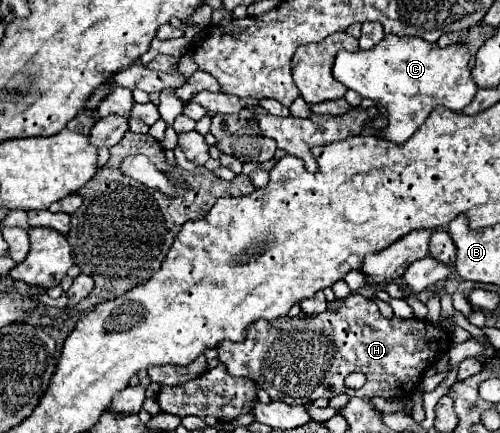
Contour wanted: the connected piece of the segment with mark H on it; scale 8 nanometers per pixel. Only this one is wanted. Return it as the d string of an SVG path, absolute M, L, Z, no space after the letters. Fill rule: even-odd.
M350 293L346 299L334 299L334 303L328 303L328 309L318 317L280 317L276 321L268 321L268 329L248 329L246 339L240 343L224 341L216 347L216 351L218 359L226 365L230 375L254 379L260 387L264 387L272 401L304 405L318 397L332 399L338 393L348 393L350 397L410 397L414 383L420 379L424 369L432 367L436 359L448 351L448 341L450 337L440 325L430 325L420 319L386 319L380 315L378 305L372 299L366 299L360 293ZM354 371L368 377L362 389L348 389L344 385L344 379Z

